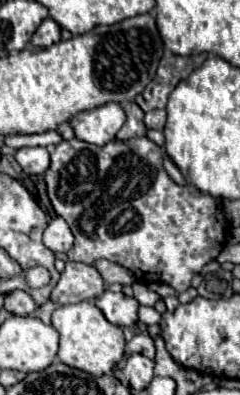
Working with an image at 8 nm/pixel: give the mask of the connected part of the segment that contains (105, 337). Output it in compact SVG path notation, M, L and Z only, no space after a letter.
M81 301L55 309L51 325L59 333L59 359L69 367L91 375L103 375L109 373L125 353L125 337L121 327L109 323L93 301Z

